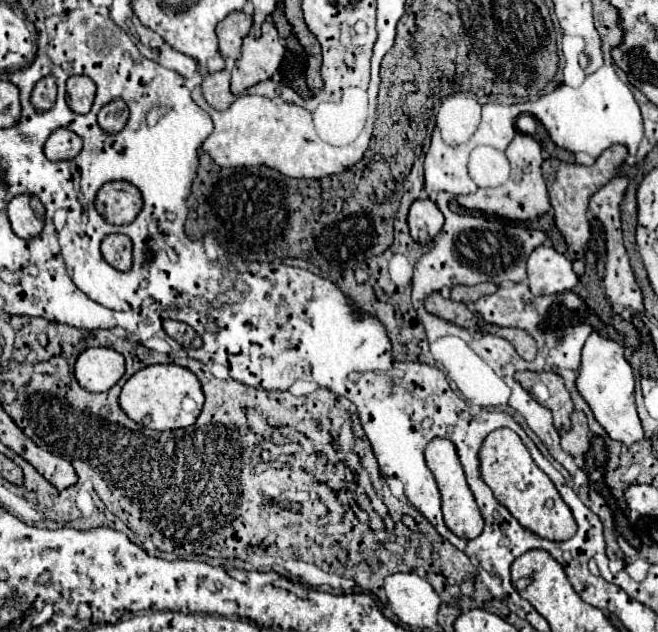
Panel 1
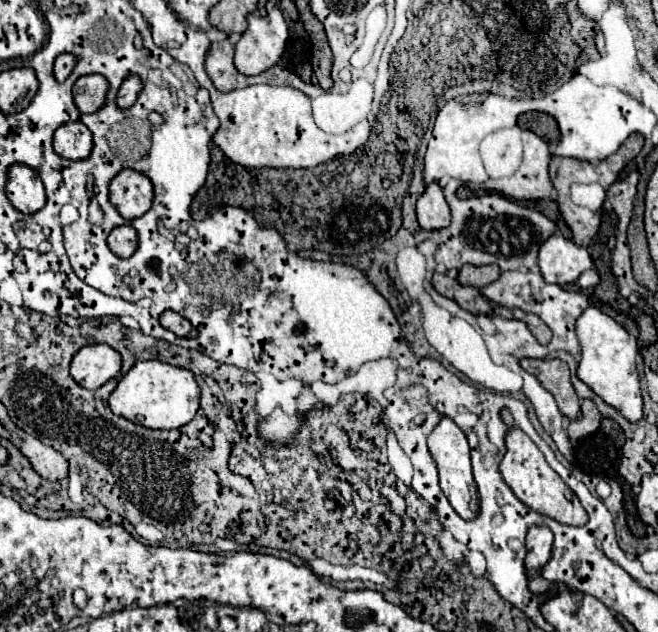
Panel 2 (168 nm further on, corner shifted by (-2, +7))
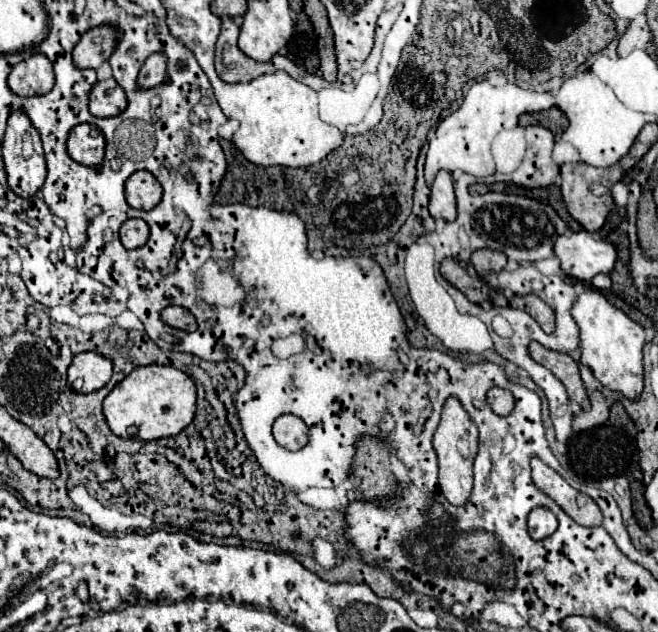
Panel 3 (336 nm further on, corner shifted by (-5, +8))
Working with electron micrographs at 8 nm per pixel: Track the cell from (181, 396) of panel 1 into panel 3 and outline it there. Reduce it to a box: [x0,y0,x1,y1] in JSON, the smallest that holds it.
[103,365,197,441]

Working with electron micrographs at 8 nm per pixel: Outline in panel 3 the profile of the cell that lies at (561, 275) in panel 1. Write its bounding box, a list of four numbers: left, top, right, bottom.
[555,231,617,283]

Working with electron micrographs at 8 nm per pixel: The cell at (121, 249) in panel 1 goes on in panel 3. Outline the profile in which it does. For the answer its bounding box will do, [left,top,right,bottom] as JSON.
[121,219,149,249]

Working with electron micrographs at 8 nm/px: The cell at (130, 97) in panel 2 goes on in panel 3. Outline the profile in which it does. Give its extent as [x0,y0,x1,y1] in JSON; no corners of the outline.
[137,53,165,89]

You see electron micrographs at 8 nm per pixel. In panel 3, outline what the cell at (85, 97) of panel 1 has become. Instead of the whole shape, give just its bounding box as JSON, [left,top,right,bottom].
[89,77,125,117]

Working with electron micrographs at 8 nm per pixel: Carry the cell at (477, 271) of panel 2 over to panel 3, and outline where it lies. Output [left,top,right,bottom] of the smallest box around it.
[471,249,507,275]

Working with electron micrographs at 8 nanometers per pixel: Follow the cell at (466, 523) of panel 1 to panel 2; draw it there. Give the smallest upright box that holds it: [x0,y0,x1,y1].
[428,418,478,520]

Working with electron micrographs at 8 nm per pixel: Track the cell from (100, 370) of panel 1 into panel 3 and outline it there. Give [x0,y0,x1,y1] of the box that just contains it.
[67,351,113,393]

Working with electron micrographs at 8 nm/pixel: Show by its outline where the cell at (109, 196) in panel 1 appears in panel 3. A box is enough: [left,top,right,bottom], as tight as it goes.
[125,171,163,211]

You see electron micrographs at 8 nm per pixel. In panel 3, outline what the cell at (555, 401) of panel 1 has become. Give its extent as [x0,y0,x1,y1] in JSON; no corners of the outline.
[529,343,587,405]

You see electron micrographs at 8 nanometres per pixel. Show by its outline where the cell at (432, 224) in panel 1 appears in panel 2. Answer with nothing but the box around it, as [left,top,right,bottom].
[416,182,450,230]

